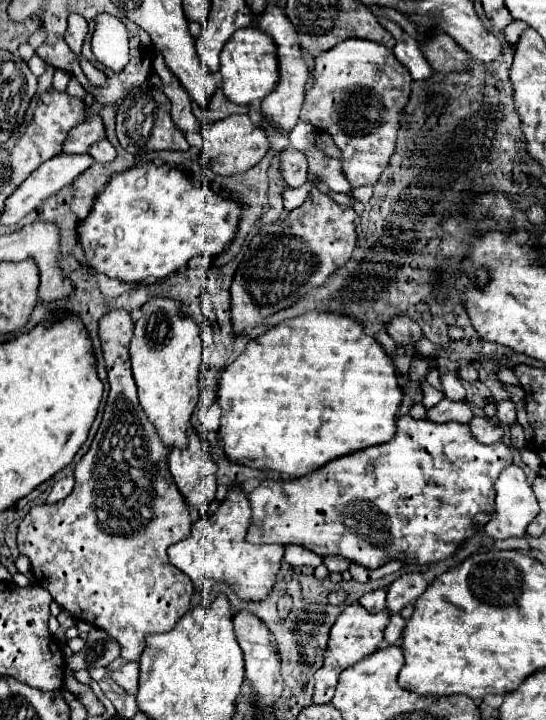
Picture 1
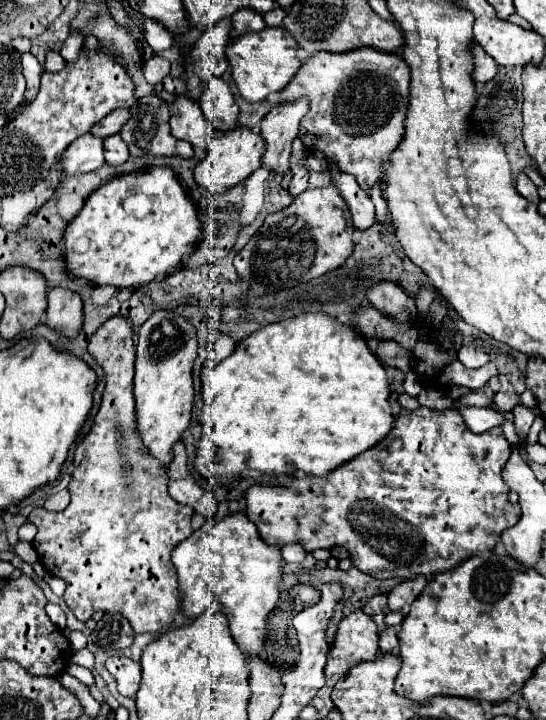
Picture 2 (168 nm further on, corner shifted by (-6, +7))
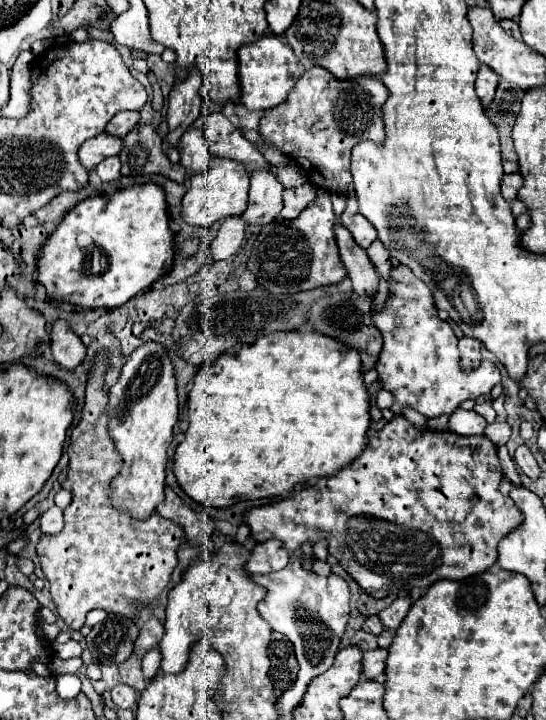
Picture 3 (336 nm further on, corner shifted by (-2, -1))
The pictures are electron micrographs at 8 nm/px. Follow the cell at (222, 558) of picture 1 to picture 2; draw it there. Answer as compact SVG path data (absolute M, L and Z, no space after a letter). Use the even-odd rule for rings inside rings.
M233 513L227 515L223 521L217 521L204 533L204 525L195 531L191 537L187 537L183 543L179 543L173 551L173 563L179 573L179 589L183 589L183 611L191 619L201 615L207 607L217 607L221 613L227 615L229 629L237 645L245 655L249 653L263 653L263 639L265 639L265 621L267 615L273 611L279 599L279 579L283 575L283 557L281 547L267 545L257 529L255 523L247 519L245 513Z

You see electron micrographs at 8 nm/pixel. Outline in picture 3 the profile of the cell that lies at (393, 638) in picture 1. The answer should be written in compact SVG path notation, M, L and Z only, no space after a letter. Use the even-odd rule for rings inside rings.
M375 649L363 653L363 677L369 681L381 681L385 671L387 649Z

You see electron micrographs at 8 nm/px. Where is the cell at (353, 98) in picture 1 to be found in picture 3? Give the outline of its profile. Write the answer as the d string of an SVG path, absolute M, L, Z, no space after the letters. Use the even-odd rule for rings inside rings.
M313 67L301 75L285 103L265 111L259 133L267 145L291 157L315 187L351 197L351 149L365 139L377 143L385 139L381 105L387 95L387 87L379 79L361 77L359 81L337 81L327 69Z

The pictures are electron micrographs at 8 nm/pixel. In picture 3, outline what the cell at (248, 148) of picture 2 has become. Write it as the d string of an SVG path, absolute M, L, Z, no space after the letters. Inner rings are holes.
M211 159L205 173L191 177L189 189L181 203L181 217L189 225L197 225L203 229L213 227L215 221L223 217L241 215L247 209L247 193L249 193L249 173L241 163L233 163L229 159Z

